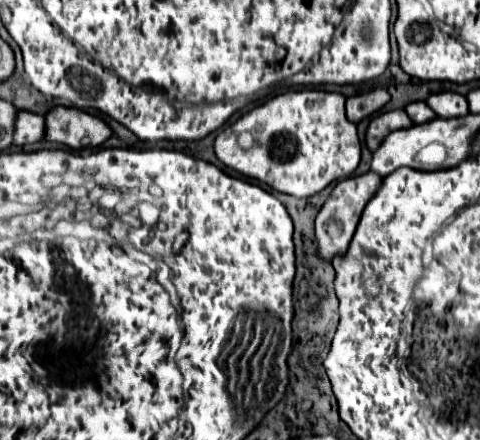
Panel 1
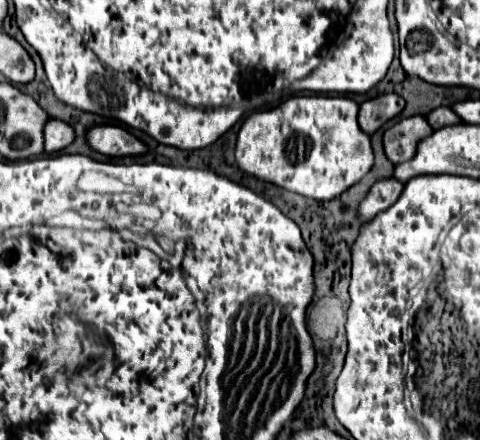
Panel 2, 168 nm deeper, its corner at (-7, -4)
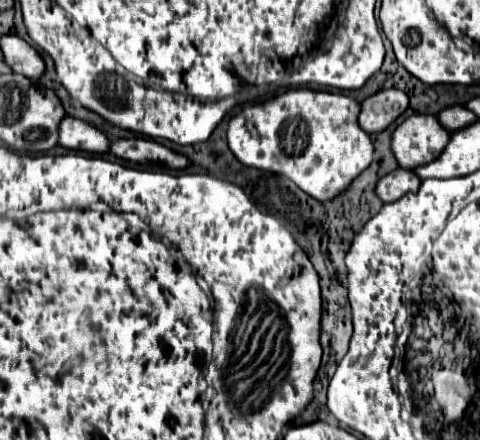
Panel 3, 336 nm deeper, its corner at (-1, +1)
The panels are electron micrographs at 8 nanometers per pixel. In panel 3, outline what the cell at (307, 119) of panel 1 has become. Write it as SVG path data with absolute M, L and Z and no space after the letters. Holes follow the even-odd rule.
M288 90L238 112L228 122L228 148L244 166L284 174L308 196L326 202L346 192L374 158L374 146L358 126L358 114L360 104L344 94Z

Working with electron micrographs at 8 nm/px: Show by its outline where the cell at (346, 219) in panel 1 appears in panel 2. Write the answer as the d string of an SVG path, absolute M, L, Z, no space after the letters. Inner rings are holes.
M380 179L380 181L376 181L372 187L370 187L370 191L368 191L368 195L360 201L360 205L358 205L358 219L360 219L360 223L368 223L368 221L372 221L380 211L384 211L388 205L392 205L392 203L396 203L396 199L400 197L400 193L402 193L402 183L400 181L396 181L396 179Z

